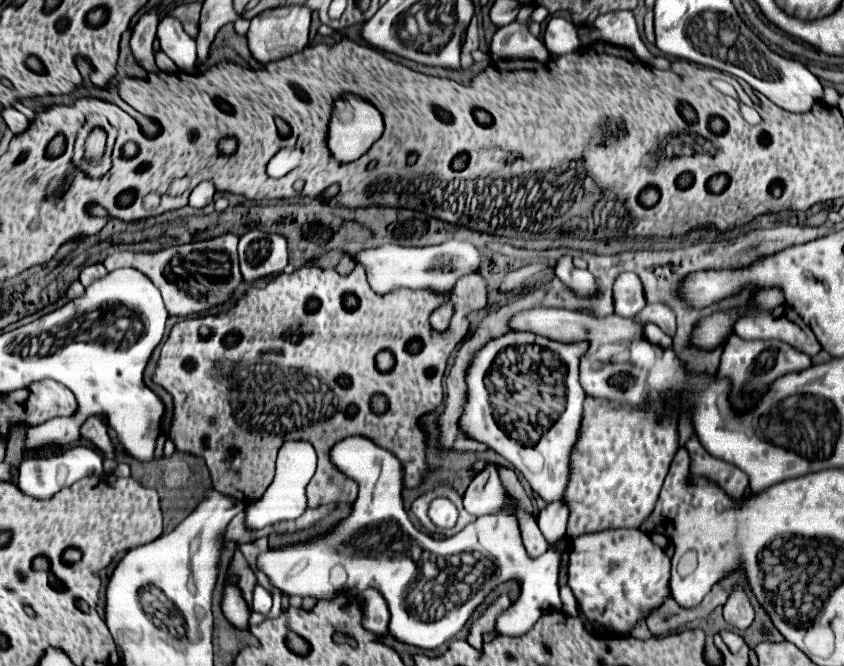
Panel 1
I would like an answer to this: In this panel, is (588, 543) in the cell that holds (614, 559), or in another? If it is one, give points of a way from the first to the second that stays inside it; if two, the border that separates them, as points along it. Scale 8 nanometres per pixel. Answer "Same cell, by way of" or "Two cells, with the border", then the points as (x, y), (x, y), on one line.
Same cell, by way of (604, 539)

